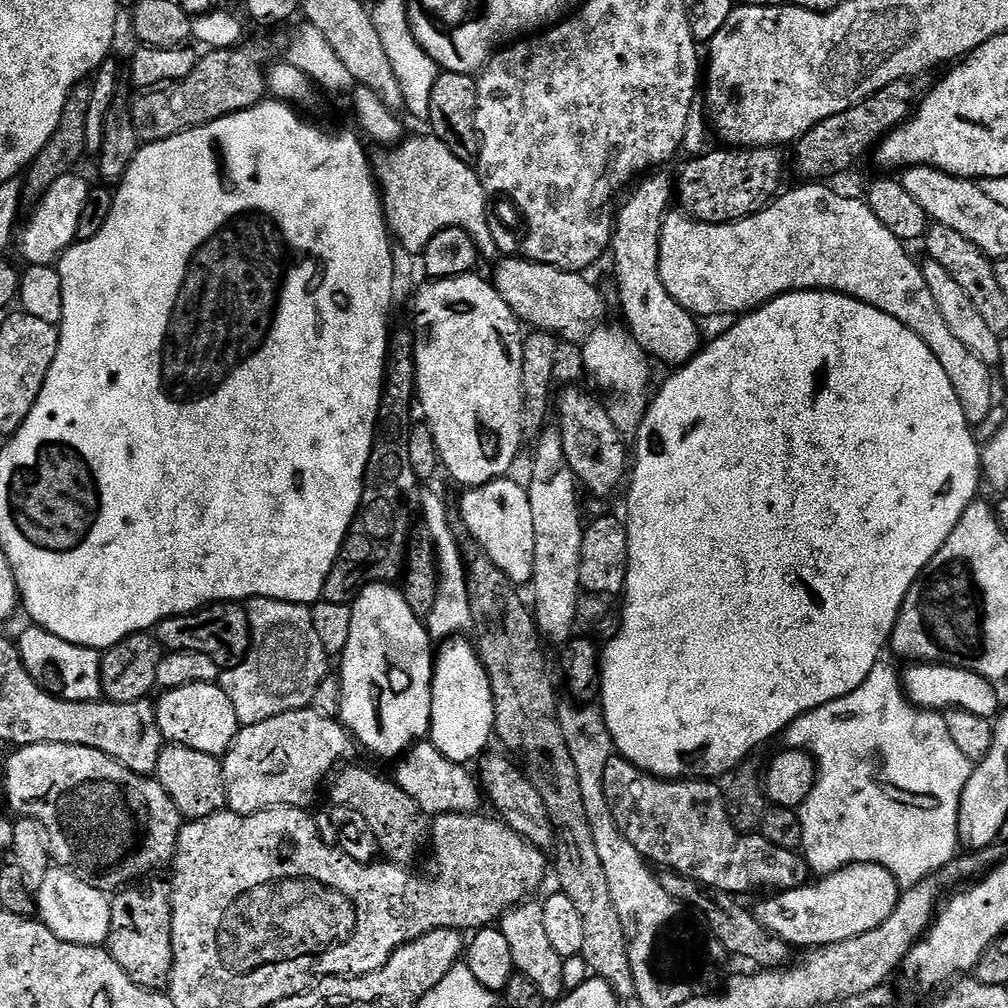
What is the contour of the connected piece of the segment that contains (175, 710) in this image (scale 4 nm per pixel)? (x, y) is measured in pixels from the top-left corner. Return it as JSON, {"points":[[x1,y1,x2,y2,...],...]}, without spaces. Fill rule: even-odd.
{"points":[[198,682,190,686,170,688,161,691,159,695,160,700,157,699,155,701,156,717,165,741,172,744,180,744,184,748,198,750,202,754,210,754,217,758,223,757,232,749,234,738,240,733,242,725,238,714,234,714,234,706,230,703,230,698,226,698,226,694,221,690,219,683,207,684,206,682]]}

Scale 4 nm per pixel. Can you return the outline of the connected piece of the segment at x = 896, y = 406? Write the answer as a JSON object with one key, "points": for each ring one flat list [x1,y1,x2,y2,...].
{"points":[[787,292,776,296,759,308,741,315,740,320,733,328,728,328,717,340,703,345,703,348,689,364,679,365,676,372,660,388,660,393,649,403,644,420,635,435,634,467,630,472,628,488,628,577,622,593,622,619,620,629,614,639,607,641,602,648,602,663,600,665,600,695,599,703,606,722,610,726,612,743,615,751,625,760,631,761,644,772,650,772,661,778,720,778,723,772,731,773,745,763,744,760,759,744,767,742,771,736,783,733,794,721,806,713,820,708,823,704,834,702,862,686,874,670,874,666,881,663,880,656,889,647,892,631,896,625,898,614,904,605,906,594,914,586,914,582,924,573,924,568,942,550,946,538,950,538,950,530,958,526,958,518,973,500,977,499,976,492,982,486,981,445,976,445,972,437,973,425,969,424,966,414,962,410,962,402,958,402,958,394,954,394,954,386,950,378,946,378,946,370,942,370,942,362,938,362,935,354,905,326,898,318,870,306,866,302,856,300,852,296,843,296,840,292]]}

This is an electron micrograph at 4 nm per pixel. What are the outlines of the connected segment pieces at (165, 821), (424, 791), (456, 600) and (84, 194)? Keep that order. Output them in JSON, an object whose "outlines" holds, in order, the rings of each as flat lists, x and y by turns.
{"outlines":[[[26,744,15,749,16,752,8,760,4,768,4,792,8,795,8,804,20,818,37,820,46,830,48,835,48,853,53,861,61,868,67,868,82,882,94,886,98,890,112,894,133,882,139,881,145,874,152,874,155,868,164,868,173,863,176,858,176,843,182,827,182,817,178,806,166,794,166,790,160,785,160,781,152,776,139,776,134,770,122,766,114,758,102,754,102,750,94,750,90,746,78,746,77,744]],[[431,742,413,744,397,764,400,765,394,773,396,785,406,790,406,794,410,794,410,798,414,798,429,817,444,816,447,812,476,812,479,809,482,788,477,777,473,773,471,776,465,765,450,762,450,758,441,754]],[[440,484,437,488,434,486,424,486,420,489,420,499,418,508,424,511,424,524,429,533,427,535,433,544,436,553,436,562,440,567,440,585,438,586,438,598,434,602,434,610,426,617,426,627,428,635,433,641,443,642,449,638,459,637,464,631,473,627,472,610,470,608,470,594,468,593,468,570,466,567,466,556,460,553,460,544,456,541,456,532,452,529,452,520,448,517,448,488]],[[77,174,58,178,37,204,29,218,24,233,19,233,20,248,28,259,29,265,55,265,70,245,76,243,81,235,80,223,84,220,84,211,88,208,88,184]]]}

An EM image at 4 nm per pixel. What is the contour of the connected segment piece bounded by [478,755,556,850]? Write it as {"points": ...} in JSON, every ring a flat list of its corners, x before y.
{"points":[[487,756,483,757,479,765,481,768,478,771,478,780,486,791,487,799,489,796,493,806,497,808,495,811,499,819,509,824,522,838,529,840,535,848,551,849,556,844,556,827,550,810,546,808,546,802,530,779,529,773,504,756]]}

